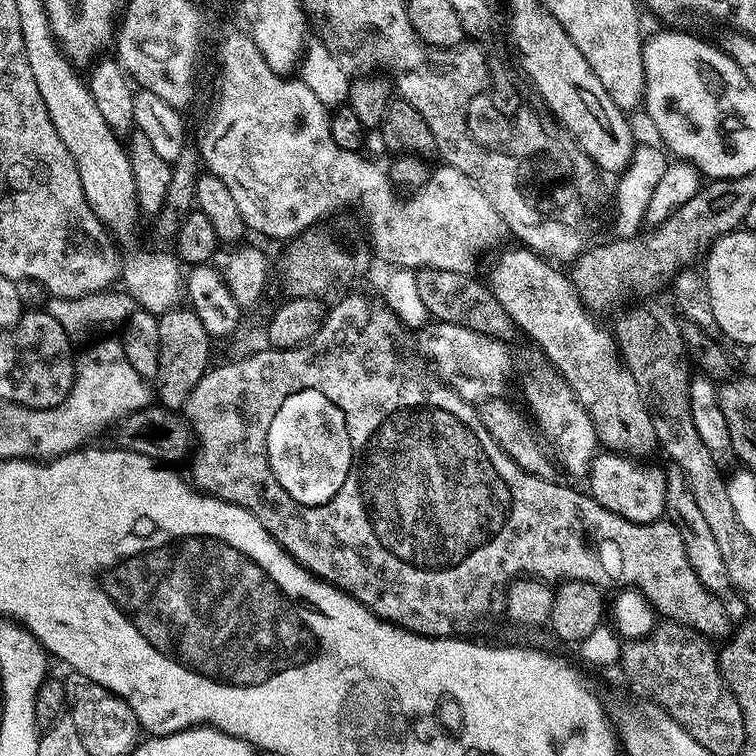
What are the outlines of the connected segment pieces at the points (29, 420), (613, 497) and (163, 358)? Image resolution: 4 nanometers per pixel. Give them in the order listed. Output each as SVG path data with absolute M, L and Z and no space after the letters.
M97 339L93 348L88 348L80 356L80 361L75 361L74 372L76 368L76 377L72 380L72 389L67 389L66 395L61 403L55 405L51 410L28 410L25 415L25 421L18 425L18 434L11 437L11 444L18 446L17 455L22 458L52 458L57 453L73 451L74 444L68 439L72 432L80 428L80 420L84 424L93 424L96 428L104 428L115 425L117 422L129 416L132 412L137 412L139 408L149 407L150 404L150 384L144 377L140 376L130 362L126 362L123 343L116 340Z
M611 450L601 451L592 459L592 470L586 477L587 491L601 506L634 524L653 524L665 515L666 472L651 468L639 459Z
M177 306L159 317L158 326L158 370L154 381L154 396L161 405L169 410L183 409L190 398L190 390L198 386L204 373L210 367L208 344L210 338L202 330L202 322L187 306Z

